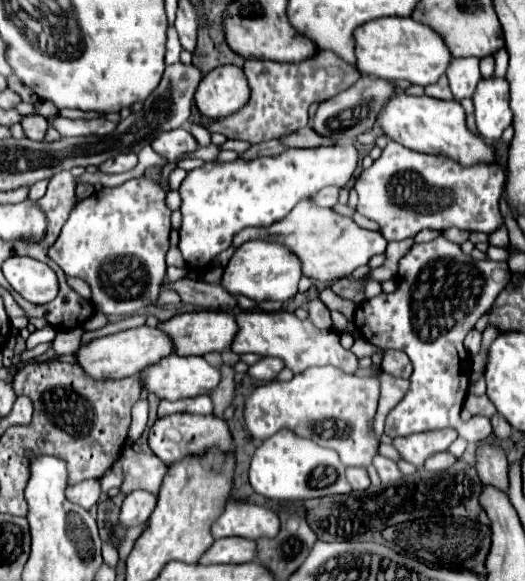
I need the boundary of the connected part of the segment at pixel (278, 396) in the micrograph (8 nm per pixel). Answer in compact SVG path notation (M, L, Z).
M310 367L290 381L270 381L256 387L244 399L244 421L258 441L272 437L280 429L290 429L322 447L334 449L346 467L368 467L378 453L372 435L372 419L380 399L380 381L346 375L334 367Z

